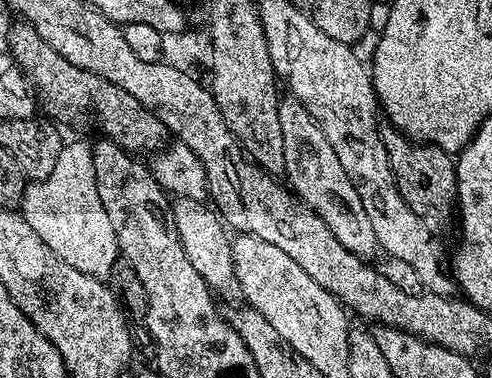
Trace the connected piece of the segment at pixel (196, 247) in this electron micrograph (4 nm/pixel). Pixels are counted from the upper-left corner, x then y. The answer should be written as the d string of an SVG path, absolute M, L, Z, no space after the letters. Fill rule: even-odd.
M183 195L179 201L172 204L174 223L178 229L178 237L182 246L185 247L185 255L189 258L189 263L193 263L193 268L197 270L197 275L205 279L205 283L211 288L216 298L227 301L240 300L240 286L237 279L237 272L234 270L234 255L232 253L232 238L229 234L228 226L224 218L218 213L203 205L201 202Z

